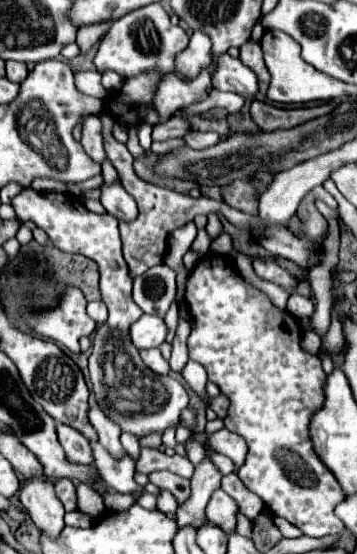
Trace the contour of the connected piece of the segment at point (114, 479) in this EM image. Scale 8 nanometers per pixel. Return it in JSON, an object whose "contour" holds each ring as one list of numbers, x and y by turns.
{"contour":[[99,445,99,457,95,457,95,467,103,475,103,481,123,495,145,495,145,489,135,483,135,461,125,455,123,459,113,459,101,445]]}

